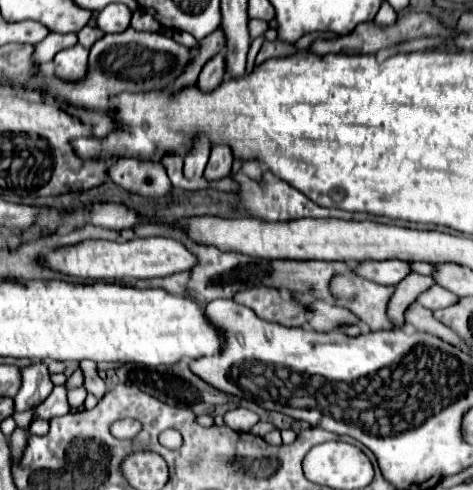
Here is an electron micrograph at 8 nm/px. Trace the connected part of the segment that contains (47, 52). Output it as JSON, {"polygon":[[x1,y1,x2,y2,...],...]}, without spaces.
{"polygon":[[50,32,40,44,36,44,36,52,34,52,34,58,36,58,36,64,46,64,50,62,60,50,64,48,72,48,78,44,78,34,76,32,70,32,70,34,56,34,56,32]]}

